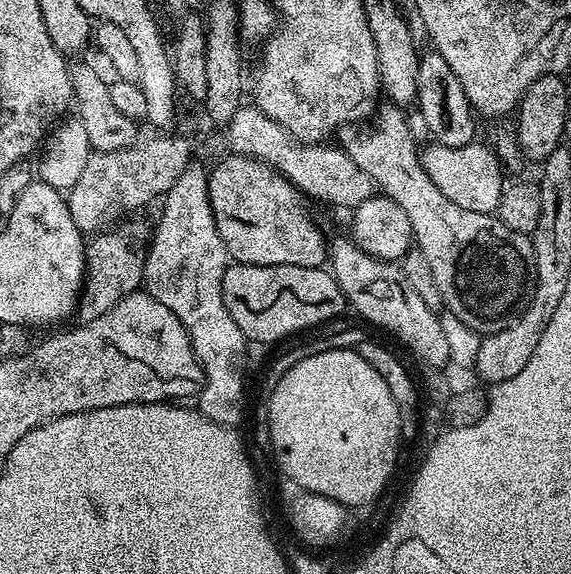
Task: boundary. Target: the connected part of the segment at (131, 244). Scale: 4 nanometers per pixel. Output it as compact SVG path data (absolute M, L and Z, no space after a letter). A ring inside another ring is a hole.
M130 219L89 238L86 246L86 279L82 283L76 310L79 322L85 323L104 315L104 311L116 307L116 303L120 303L120 299L124 299L129 293L139 292L143 284L147 250L143 248L142 240L147 240L148 229L146 233L140 222L128 220Z

